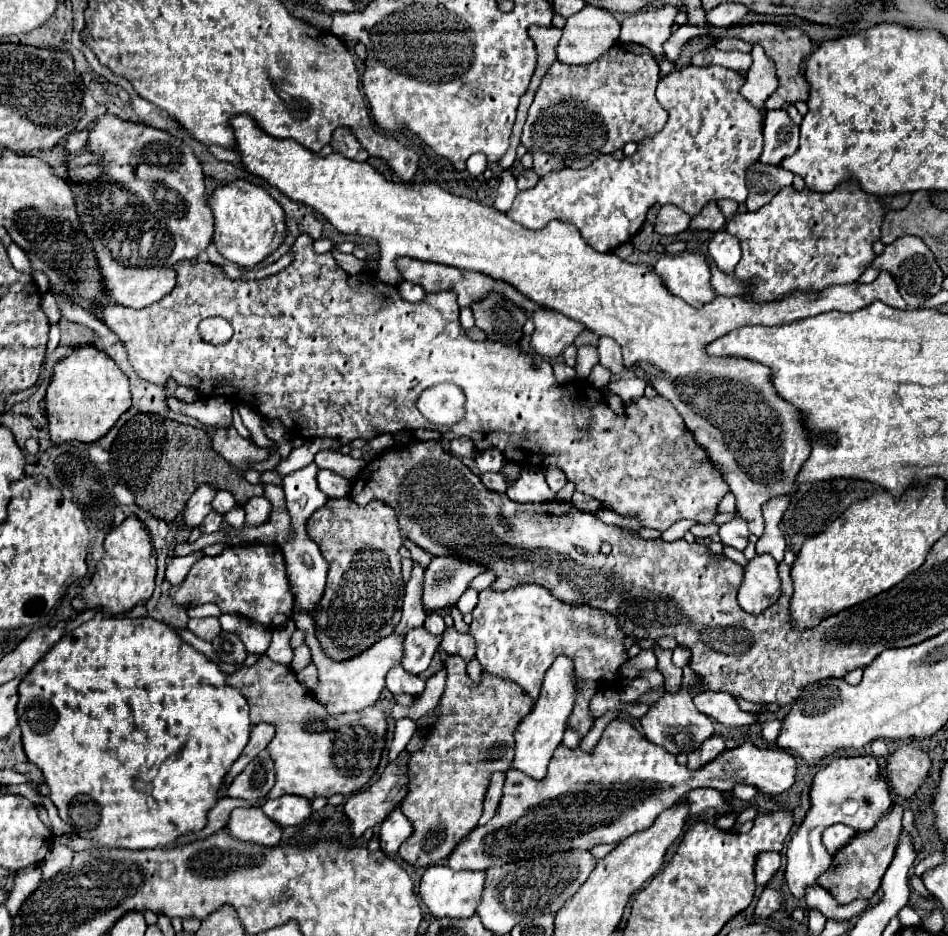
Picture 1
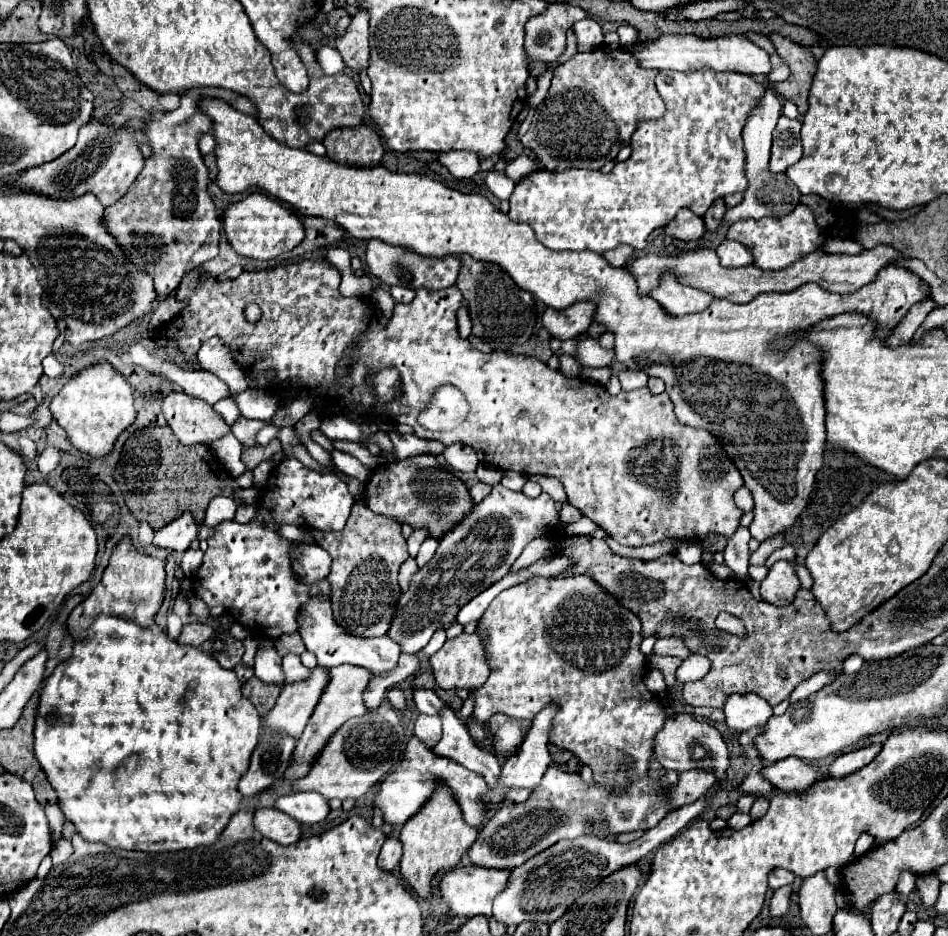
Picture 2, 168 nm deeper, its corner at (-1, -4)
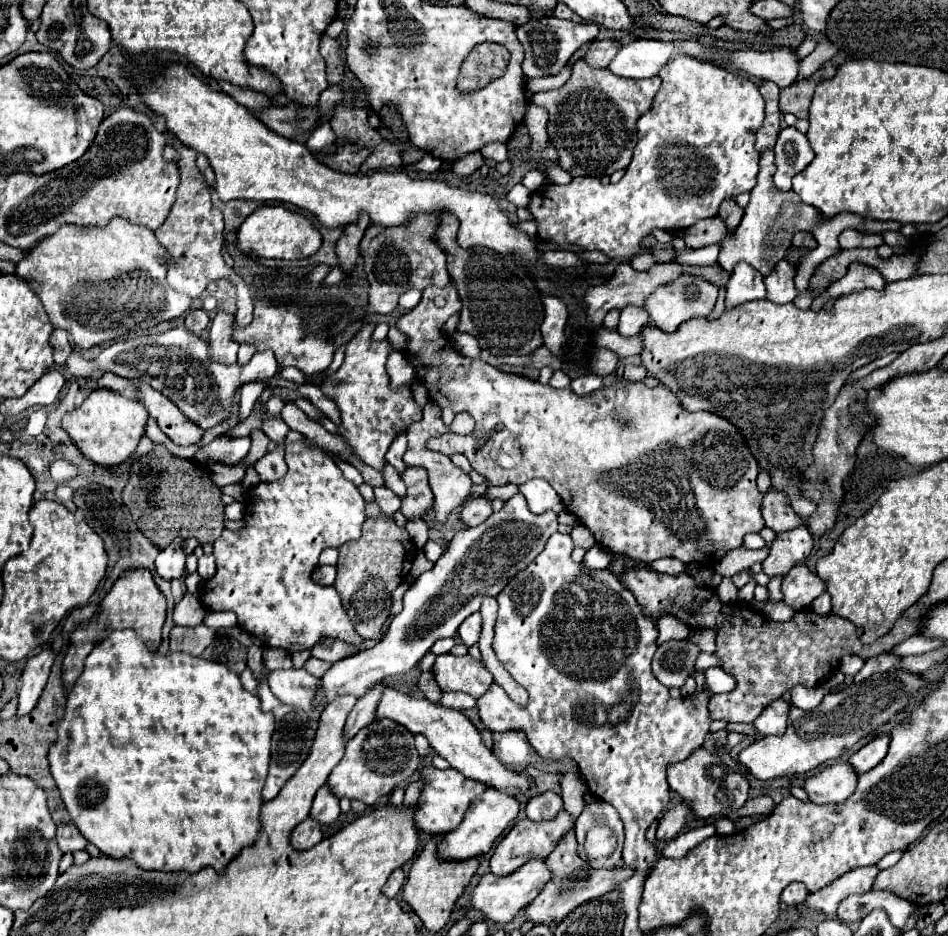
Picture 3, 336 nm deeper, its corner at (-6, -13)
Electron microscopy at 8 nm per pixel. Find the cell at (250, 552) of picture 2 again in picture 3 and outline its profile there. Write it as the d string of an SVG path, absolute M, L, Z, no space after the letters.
M290 443L286 445L286 465L288 465L288 471L282 479L278 481L272 481L272 483L258 483L254 489L250 489L246 495L246 515L244 515L244 521L246 521L246 527L242 531L232 531L224 529L222 535L214 541L214 557L216 557L216 575L212 579L206 579L200 583L200 599L204 603L206 609L210 611L234 611L236 617L238 617L238 625L244 627L248 633L260 637L264 641L266 647L272 647L272 649L284 649L288 653L294 653L294 651L304 651L304 649L312 649L312 645L320 639L320 637L336 637L336 639L344 639L344 641L362 641L354 631L352 631L352 621L348 619L346 611L342 609L342 603L340 603L340 595L336 593L334 587L326 587L326 585L318 585L310 579L310 573L312 569L318 565L318 555L322 549L326 547L340 547L344 545L346 541L352 541L356 537L360 537L360 531L362 531L362 523L364 523L364 499L362 495L358 493L356 485L350 483L348 479L344 479L342 471L336 467L336 463L332 461L330 455L326 455L322 449L318 447L312 447L308 443Z

